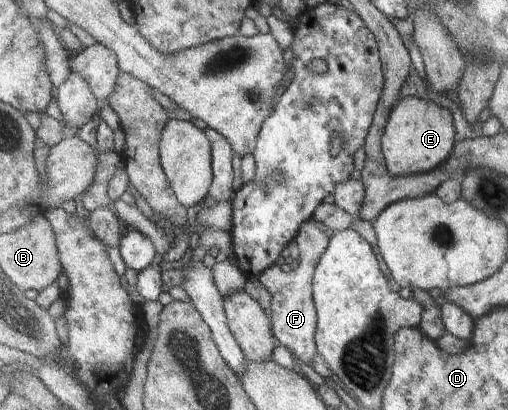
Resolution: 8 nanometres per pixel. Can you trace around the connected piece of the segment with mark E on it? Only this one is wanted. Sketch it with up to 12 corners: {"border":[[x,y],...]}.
{"border":[[410,96],[381,138],[390,174],[427,173],[452,144],[450,111]]}

